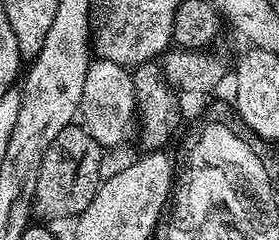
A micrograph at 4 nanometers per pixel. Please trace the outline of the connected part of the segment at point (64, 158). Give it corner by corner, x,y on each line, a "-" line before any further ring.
71,124
52,140
48,152
44,152
44,161
40,164
40,176
36,176
36,196
34,197
34,214
43,214
46,218
70,218
83,214
92,204
94,194
100,185
102,174
102,154
104,147
93,139
88,130
78,124

